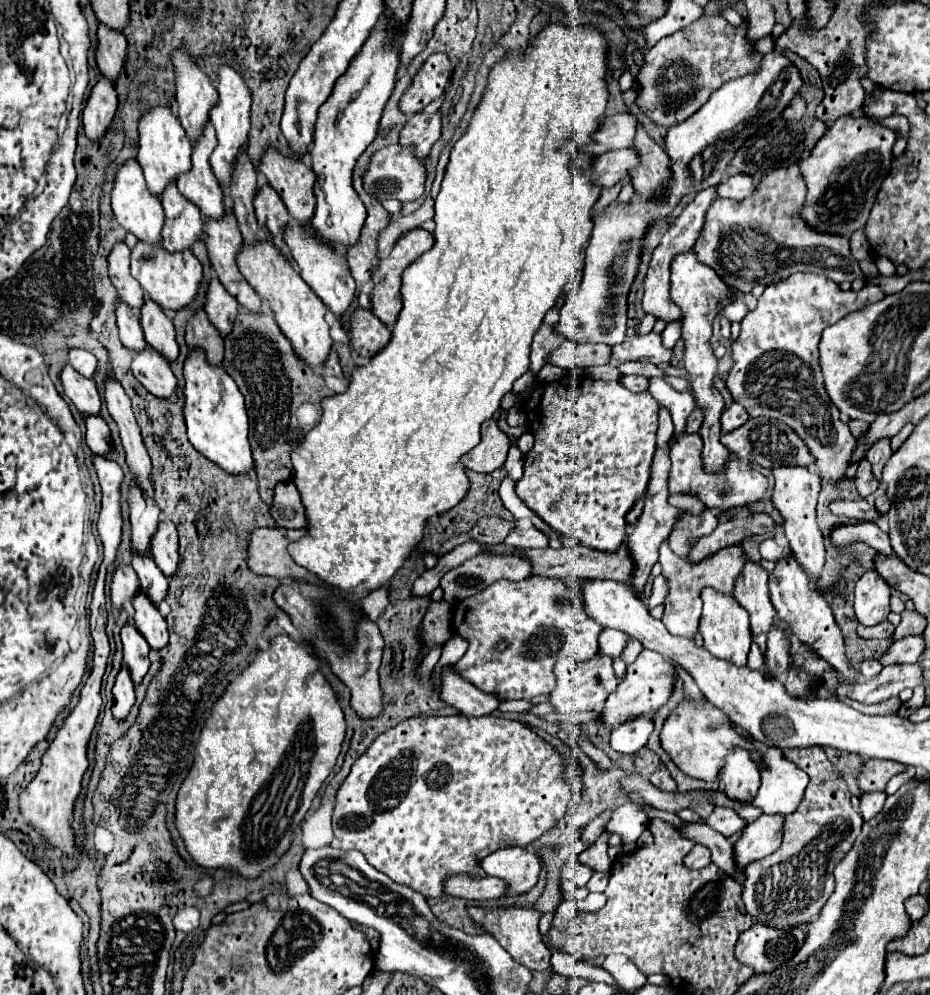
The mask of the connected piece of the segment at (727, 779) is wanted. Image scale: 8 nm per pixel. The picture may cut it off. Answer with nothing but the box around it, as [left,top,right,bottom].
[721,751,759,803]

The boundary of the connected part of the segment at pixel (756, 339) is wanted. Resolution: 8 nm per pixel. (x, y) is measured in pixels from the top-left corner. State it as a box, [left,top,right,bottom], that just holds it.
[727,273,885,483]

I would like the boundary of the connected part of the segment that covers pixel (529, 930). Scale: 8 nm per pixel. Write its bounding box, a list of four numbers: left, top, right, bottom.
[469,907,551,971]

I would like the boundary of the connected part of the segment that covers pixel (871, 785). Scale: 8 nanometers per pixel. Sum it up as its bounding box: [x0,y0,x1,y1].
[857,759,907,791]

